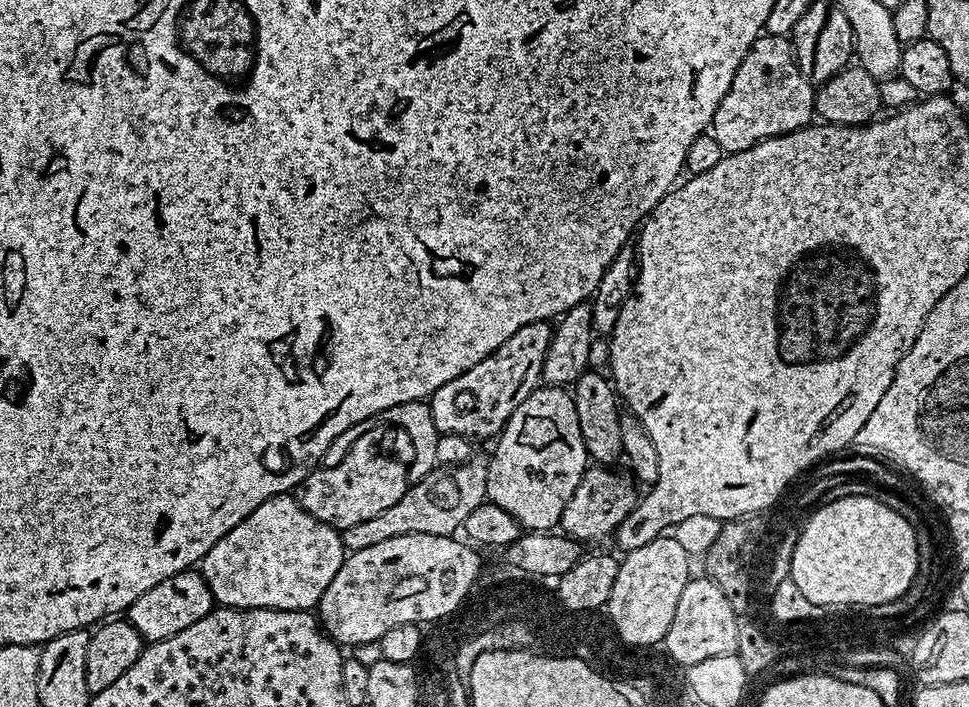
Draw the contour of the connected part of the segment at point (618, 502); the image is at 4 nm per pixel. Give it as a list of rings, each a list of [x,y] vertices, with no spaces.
[[[589,466],[584,470],[584,477],[578,482],[566,510],[562,514],[559,527],[563,535],[571,536],[573,540],[604,540],[613,535],[622,522],[638,506],[636,488],[631,475],[623,476],[612,466]]]

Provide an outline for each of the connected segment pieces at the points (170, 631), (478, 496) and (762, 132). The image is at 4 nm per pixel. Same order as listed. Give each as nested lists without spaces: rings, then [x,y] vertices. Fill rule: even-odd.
[[[189,570],[174,574],[174,578],[166,578],[166,582],[158,582],[158,586],[146,590],[142,598],[138,598],[128,607],[126,619],[140,631],[145,641],[155,642],[186,630],[186,626],[194,626],[194,622],[206,618],[213,607],[212,591],[203,575],[199,571]]]
[[[476,454],[461,464],[438,466],[430,470],[426,478],[415,481],[408,487],[402,498],[390,506],[390,510],[382,510],[382,514],[372,520],[358,522],[358,526],[343,529],[345,549],[349,553],[366,550],[366,546],[378,546],[378,542],[386,542],[386,538],[406,534],[450,536],[459,533],[471,512],[485,503],[488,494],[488,461],[487,455]]]
[[[761,34],[750,46],[746,58],[726,90],[726,98],[718,102],[710,125],[710,135],[727,154],[750,150],[766,138],[790,134],[813,123],[815,91],[813,84],[802,74],[796,61],[796,50],[788,36]]]

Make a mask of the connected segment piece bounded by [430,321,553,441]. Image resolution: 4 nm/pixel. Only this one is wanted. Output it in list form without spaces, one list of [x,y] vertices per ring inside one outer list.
[[[547,321],[528,323],[522,326],[522,330],[506,338],[498,350],[482,358],[482,362],[446,382],[446,386],[442,386],[430,398],[434,426],[438,426],[442,434],[458,434],[477,441],[487,436],[499,437],[514,410],[518,410],[523,400],[539,385],[552,329]]]

